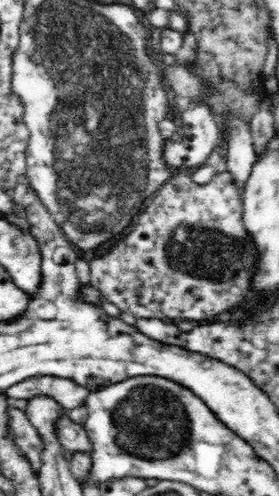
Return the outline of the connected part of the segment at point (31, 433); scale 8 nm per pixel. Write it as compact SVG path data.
M8 406L8 414L10 417L10 426L12 435L16 440L16 445L20 446L20 451L31 462L33 471L36 471L38 476L42 461L42 448L44 441L40 439L38 429L28 421L28 417L20 409Z

